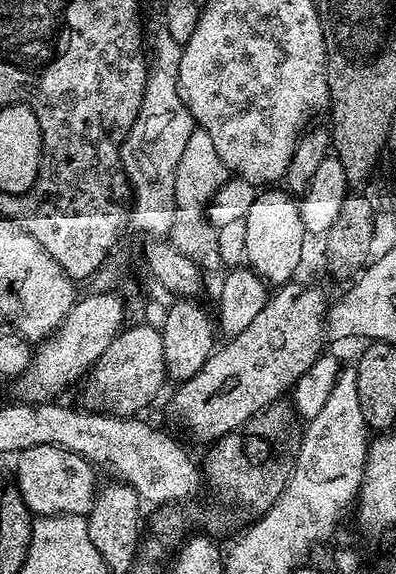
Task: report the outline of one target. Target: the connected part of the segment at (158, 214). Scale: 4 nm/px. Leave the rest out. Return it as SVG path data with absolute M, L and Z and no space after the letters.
M165 26L158 27L154 36L154 48L150 50L150 61L147 67L144 100L141 101L140 112L129 129L128 136L122 142L122 170L130 182L132 193L131 225L133 229L146 232L154 238L169 235L175 222L175 182L176 169L180 164L181 153L188 144L188 139L196 128L194 118L178 94L179 64L182 59L183 45L174 40Z

